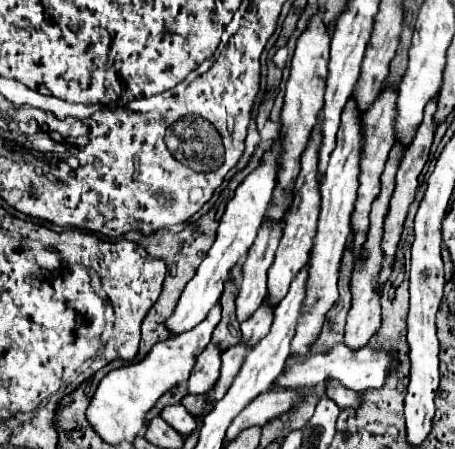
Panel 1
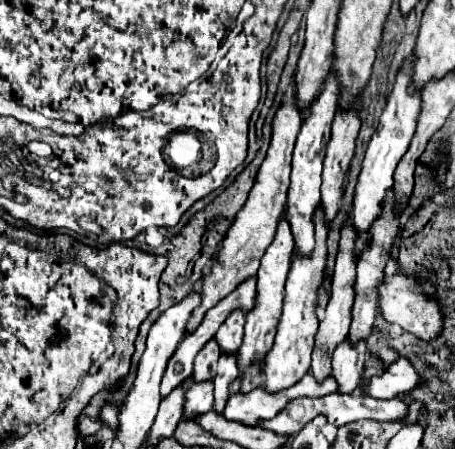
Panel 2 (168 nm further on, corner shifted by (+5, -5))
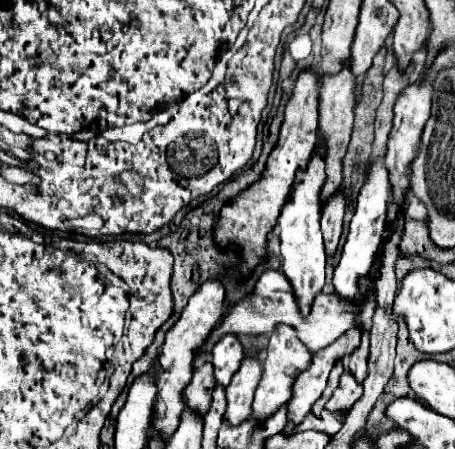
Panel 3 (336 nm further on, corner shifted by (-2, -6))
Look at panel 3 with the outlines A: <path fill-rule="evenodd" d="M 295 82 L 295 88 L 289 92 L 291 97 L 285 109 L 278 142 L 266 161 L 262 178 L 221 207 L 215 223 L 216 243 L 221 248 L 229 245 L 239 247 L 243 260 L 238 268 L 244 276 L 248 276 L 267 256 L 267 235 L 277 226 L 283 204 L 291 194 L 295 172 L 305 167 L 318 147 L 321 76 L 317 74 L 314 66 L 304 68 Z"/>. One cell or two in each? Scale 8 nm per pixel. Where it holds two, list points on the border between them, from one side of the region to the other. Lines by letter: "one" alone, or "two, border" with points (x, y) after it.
A: one

